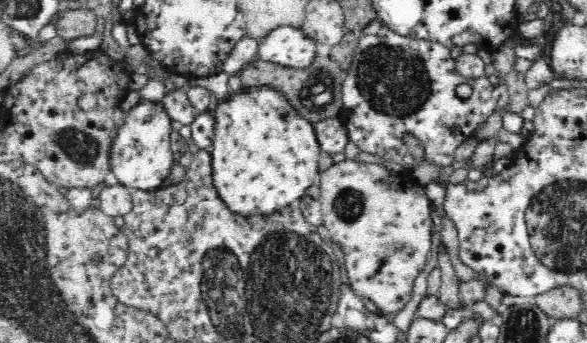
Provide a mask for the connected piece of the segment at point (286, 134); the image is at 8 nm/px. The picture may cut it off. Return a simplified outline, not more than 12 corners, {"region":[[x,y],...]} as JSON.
{"region":[[269,86],[215,101],[211,177],[238,216],[320,182],[312,123]]}

